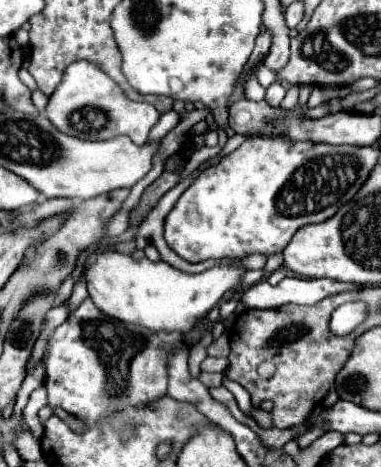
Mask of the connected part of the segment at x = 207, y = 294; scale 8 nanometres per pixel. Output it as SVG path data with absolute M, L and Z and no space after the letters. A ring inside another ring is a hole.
M108 252L108 254L100 254L96 256L96 264L88 266L86 270L86 280L88 280L88 294L94 300L94 304L98 306L98 310L102 310L106 316L122 320L122 322L130 322L142 328L148 328L150 332L180 332L180 334L188 334L218 302L220 298L232 290L238 288L240 278L246 270L244 268L236 268L236 266L218 266L218 268L210 268L202 274L186 274L180 272L176 268L172 268L170 264L166 264L164 260L160 262L150 262L148 258L142 260L134 260L128 254L120 254L120 252Z

